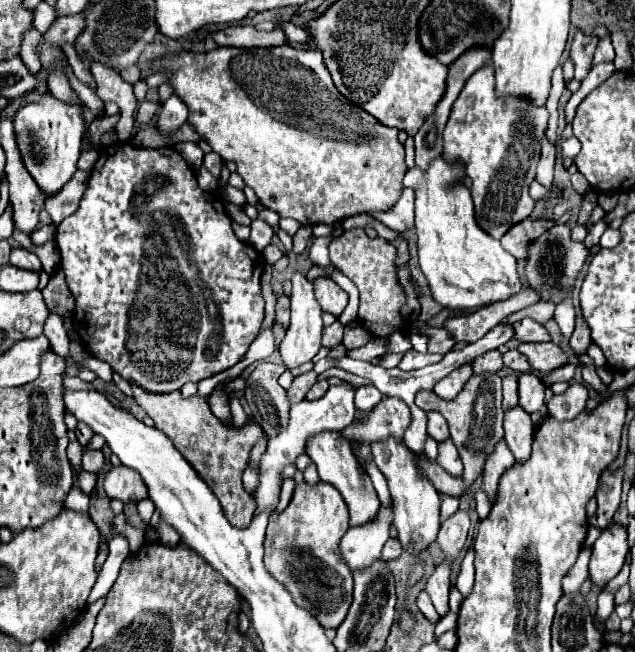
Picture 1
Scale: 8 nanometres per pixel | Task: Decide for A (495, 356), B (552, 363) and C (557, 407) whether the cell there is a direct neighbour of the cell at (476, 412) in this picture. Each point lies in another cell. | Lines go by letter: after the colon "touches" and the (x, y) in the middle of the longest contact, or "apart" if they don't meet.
A: touches (485, 372)
B: apart
C: apart

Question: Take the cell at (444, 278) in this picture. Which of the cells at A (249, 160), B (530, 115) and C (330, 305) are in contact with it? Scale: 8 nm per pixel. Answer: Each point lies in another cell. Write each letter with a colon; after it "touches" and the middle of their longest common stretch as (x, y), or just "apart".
A: touches (402, 180)
B: touches (478, 220)
C: apart

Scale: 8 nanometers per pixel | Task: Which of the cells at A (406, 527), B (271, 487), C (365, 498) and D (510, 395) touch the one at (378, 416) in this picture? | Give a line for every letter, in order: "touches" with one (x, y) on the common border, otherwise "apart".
A: touches (386, 439)
B: touches (349, 424)
C: touches (344, 437)
D: apart

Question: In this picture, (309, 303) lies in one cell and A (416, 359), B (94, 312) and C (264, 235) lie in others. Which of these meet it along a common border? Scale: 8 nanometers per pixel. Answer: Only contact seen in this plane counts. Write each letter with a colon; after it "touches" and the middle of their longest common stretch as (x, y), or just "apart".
A: apart
B: apart
C: apart

